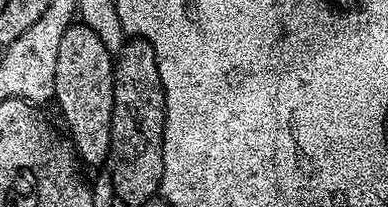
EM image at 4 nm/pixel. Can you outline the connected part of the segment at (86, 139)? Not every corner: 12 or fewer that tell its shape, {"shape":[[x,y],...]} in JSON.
{"shape":[[71,23],[53,100],[83,166],[110,150],[115,58]]}

